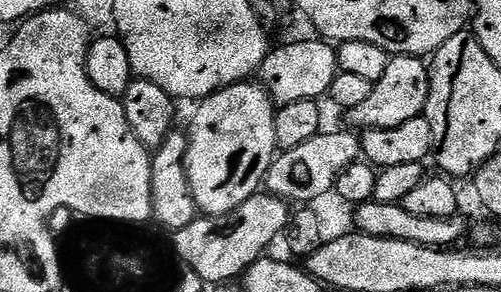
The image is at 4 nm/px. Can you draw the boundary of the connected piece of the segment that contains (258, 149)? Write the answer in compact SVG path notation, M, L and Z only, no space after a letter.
M252 81L237 82L204 99L187 129L187 180L202 215L222 219L243 200L262 189L265 173L278 153L275 144L277 110L269 93Z

